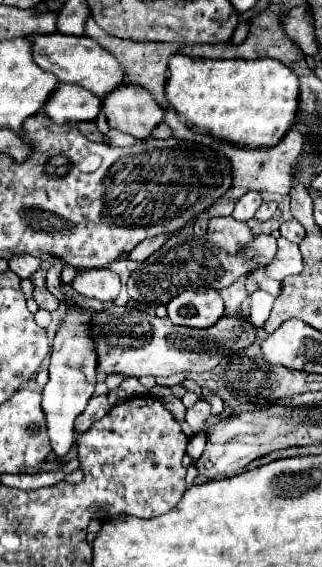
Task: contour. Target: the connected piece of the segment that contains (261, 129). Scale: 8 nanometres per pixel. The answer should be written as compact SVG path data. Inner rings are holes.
M174 54L170 58L168 68L170 78L166 84L166 98L172 104L172 108L180 116L188 118L194 126L212 132L216 138L226 138L226 142L244 142L248 146L276 146L296 122L298 96L300 96L298 76L288 66L284 66L274 58L206 60Z

